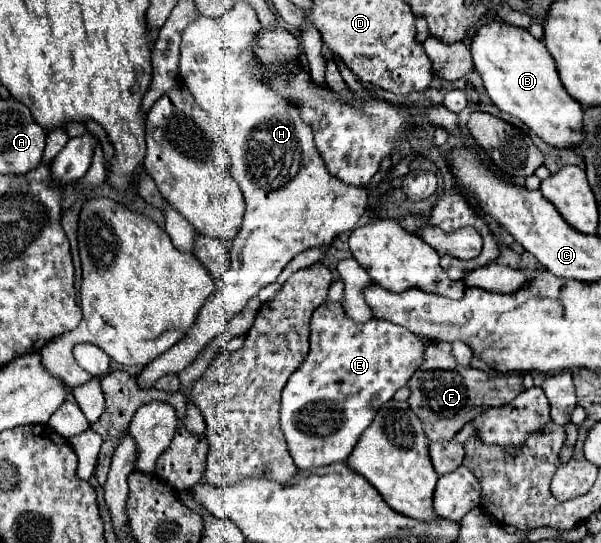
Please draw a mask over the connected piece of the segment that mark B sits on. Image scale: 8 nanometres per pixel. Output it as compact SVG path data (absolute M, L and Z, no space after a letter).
M493 18L477 28L469 52L475 72L481 76L489 98L499 110L519 118L551 146L569 148L581 144L583 106L565 92L551 54L541 40L529 34L529 30Z

